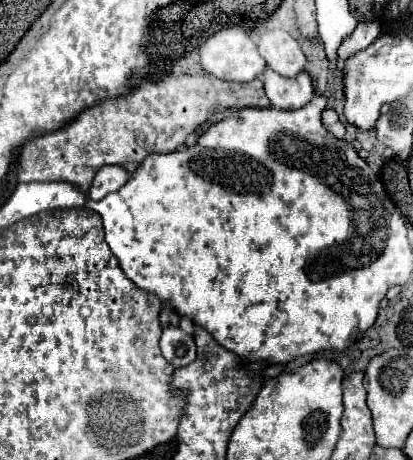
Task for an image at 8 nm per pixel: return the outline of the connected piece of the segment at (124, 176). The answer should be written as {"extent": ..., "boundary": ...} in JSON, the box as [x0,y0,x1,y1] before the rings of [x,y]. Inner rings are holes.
{"extent":[87,166,129,202],"boundary":[[[103,166],[95,174],[87,196],[97,202],[105,198],[109,192],[117,192],[127,180],[129,180],[129,172],[123,166]]]}

